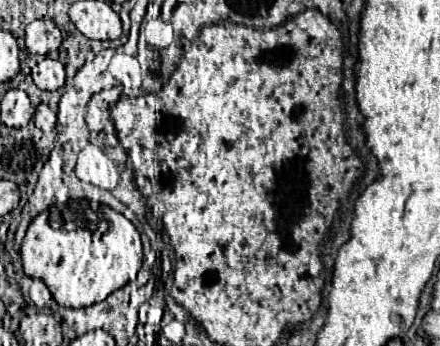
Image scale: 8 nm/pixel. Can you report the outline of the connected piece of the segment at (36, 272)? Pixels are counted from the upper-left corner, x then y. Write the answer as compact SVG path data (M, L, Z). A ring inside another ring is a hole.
M85 199L49 207L49 211L43 211L31 221L25 233L21 245L25 275L41 279L61 307L89 307L107 299L107 295L135 279L143 261L143 247L137 229L133 229L133 241L117 241L117 237L125 237L127 233L123 221L125 219L117 217L117 211L111 207ZM125 247L127 257L119 257L117 253L125 253Z

